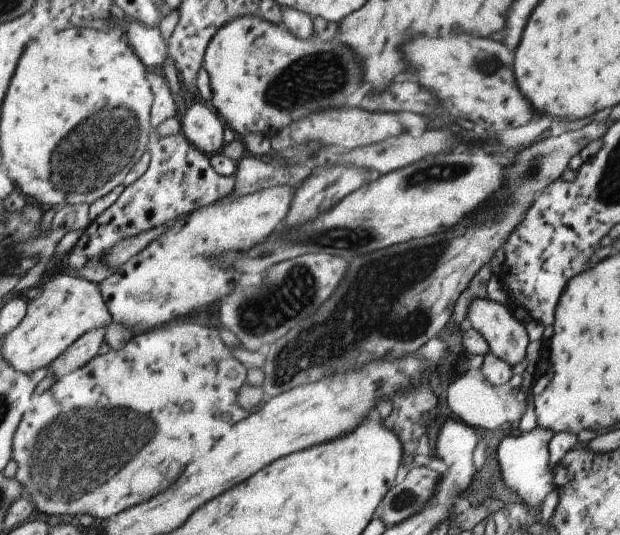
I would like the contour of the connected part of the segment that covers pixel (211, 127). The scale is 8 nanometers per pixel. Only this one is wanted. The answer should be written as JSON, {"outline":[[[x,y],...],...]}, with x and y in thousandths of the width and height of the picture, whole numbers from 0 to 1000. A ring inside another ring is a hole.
{"outline":[[[332,193],[306,198],[292,219],[295,247],[310,271],[332,284],[335,292],[356,286],[365,273],[361,245],[368,237],[348,204],[332,200]]]}

